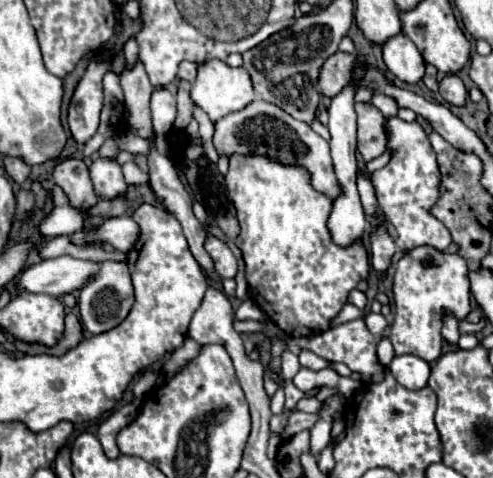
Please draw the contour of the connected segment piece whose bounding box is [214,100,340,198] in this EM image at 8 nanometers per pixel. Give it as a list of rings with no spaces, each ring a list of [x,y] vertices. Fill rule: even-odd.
[[[254,100],[246,108],[232,112],[232,114],[224,116],[222,120],[218,120],[216,130],[214,130],[214,146],[216,146],[218,154],[228,154],[228,156],[232,156],[234,152],[262,154],[262,156],[280,160],[282,164],[300,164],[312,174],[312,186],[318,192],[322,192],[330,198],[340,196],[340,184],[338,184],[334,168],[332,168],[328,142],[324,138],[320,138],[308,124],[294,120],[292,116],[288,116],[284,110],[276,108],[270,102]]]

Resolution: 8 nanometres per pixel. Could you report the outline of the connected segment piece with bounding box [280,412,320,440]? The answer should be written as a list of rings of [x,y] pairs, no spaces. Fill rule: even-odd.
[[[294,412],[292,416],[290,416],[290,420],[288,420],[288,424],[286,424],[286,428],[280,432],[280,438],[284,440],[284,438],[292,438],[294,434],[298,434],[298,432],[302,432],[302,430],[310,430],[314,424],[316,424],[316,420],[318,420],[320,416],[318,414],[306,414],[306,412]]]

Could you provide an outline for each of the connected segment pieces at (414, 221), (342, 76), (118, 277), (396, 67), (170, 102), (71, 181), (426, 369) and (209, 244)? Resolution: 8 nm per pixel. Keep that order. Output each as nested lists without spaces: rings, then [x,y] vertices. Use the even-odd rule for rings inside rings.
[[[388,118],[386,130],[392,160],[382,170],[372,172],[372,184],[376,188],[380,208],[394,226],[396,246],[406,250],[418,246],[432,246],[436,250],[448,248],[452,242],[448,228],[430,214],[432,204],[440,198],[440,170],[428,134],[418,122],[404,122],[400,118]]]
[[[336,52],[334,56],[330,56],[326,60],[326,64],[322,66],[322,74],[320,74],[320,80],[318,80],[320,92],[324,96],[334,98],[346,86],[346,82],[352,78],[355,61],[344,52]]]
[[[102,262],[98,276],[92,278],[80,290],[80,300],[78,300],[82,324],[90,334],[102,334],[118,326],[128,316],[132,304],[134,304],[134,288],[128,266],[124,262]]]
[[[396,34],[384,42],[382,58],[388,70],[402,82],[414,84],[424,76],[424,58],[404,34]]]
[[[158,88],[152,92],[152,120],[156,136],[168,136],[172,132],[172,124],[176,118],[176,100],[166,88]]]
[[[68,158],[68,160],[60,162],[54,168],[54,182],[58,186],[62,186],[62,190],[70,198],[70,204],[76,208],[86,210],[92,204],[96,204],[96,200],[98,200],[96,192],[92,188],[90,170],[88,170],[86,162],[80,158]]]
[[[412,354],[394,356],[388,370],[404,388],[410,388],[410,390],[424,388],[430,376],[430,364]]]
[[[208,234],[206,242],[204,242],[204,248],[210,254],[210,258],[214,260],[216,272],[222,278],[234,278],[236,276],[238,262],[236,262],[236,256],[232,254],[232,250],[228,248],[228,244],[224,240],[218,240],[212,234]]]

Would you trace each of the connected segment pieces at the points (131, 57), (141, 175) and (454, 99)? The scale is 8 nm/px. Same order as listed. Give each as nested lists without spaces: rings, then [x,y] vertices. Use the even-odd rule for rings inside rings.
[[[128,38],[128,42],[124,44],[124,56],[126,56],[126,68],[132,70],[136,66],[136,60],[138,60],[138,44],[136,44],[136,38]]]
[[[126,162],[124,164],[124,178],[126,178],[128,184],[148,184],[150,186],[148,174],[136,162]]]
[[[448,74],[444,76],[440,82],[438,82],[438,92],[444,100],[448,100],[450,104],[454,106],[464,106],[466,98],[468,98],[468,92],[462,84],[462,80],[456,76],[456,74]]]

